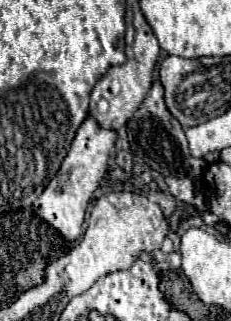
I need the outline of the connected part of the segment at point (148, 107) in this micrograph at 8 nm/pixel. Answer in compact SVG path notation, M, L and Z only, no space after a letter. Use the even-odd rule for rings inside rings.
M153 81L141 107L129 119L127 133L129 133L131 151L135 151L137 157L141 157L151 169L163 173L165 177L195 177L195 175L201 175L207 167L203 159L191 157L185 131L181 123L169 113L163 99L163 85L159 81Z

